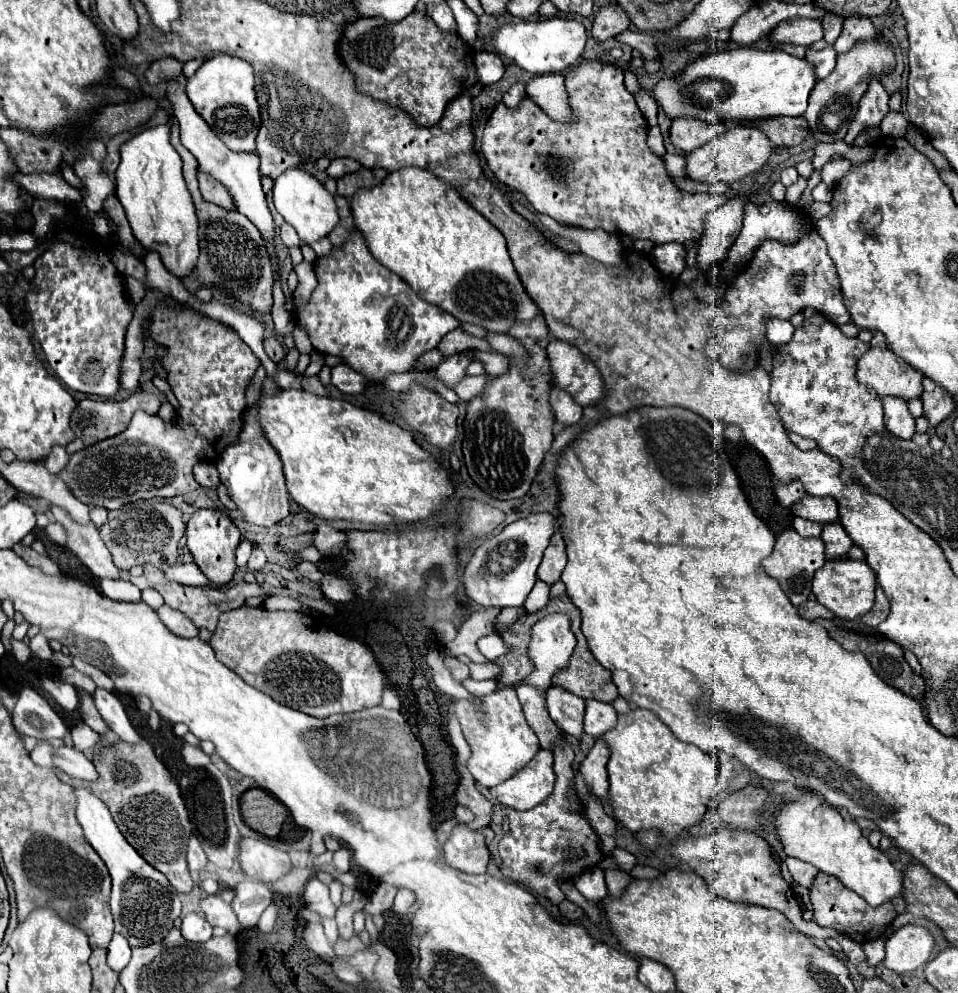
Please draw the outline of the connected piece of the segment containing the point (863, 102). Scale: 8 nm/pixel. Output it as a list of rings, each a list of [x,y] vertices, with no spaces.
[[[871,80],[863,98],[859,100],[859,110],[855,114],[855,120],[853,120],[847,136],[843,138],[845,144],[851,146],[863,128],[879,126],[883,116],[889,112],[887,104],[889,104],[889,94],[887,94],[885,86],[881,84],[881,80]]]

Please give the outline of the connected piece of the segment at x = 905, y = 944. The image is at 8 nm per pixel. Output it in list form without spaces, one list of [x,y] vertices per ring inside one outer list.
[[[905,924],[887,940],[885,966],[901,974],[913,972],[929,962],[933,946],[935,940],[927,928]]]

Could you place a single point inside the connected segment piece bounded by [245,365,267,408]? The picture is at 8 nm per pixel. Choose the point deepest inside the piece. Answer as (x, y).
(253, 392)

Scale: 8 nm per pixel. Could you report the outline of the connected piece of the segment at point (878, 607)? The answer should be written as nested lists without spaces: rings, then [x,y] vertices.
[[[877,586],[877,592],[875,592],[875,604],[873,604],[873,608],[871,608],[861,620],[863,620],[867,626],[877,628],[887,616],[889,616],[889,600],[887,600],[883,588]]]

